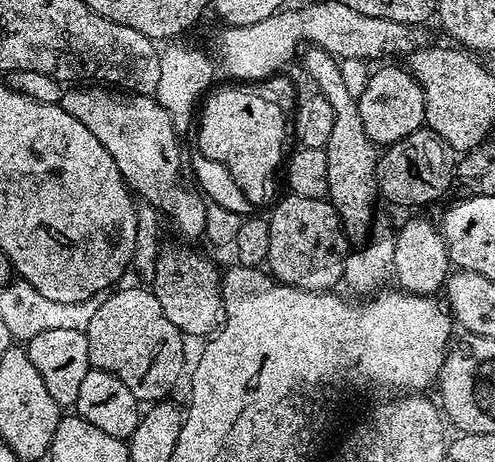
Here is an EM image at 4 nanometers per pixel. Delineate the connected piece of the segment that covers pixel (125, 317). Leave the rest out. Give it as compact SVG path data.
M151 288L119 289L109 292L103 298L105 301L93 308L87 330L90 366L126 383L137 402L165 400L171 394L168 392L179 383L180 372L184 369L185 338L178 327L166 319L162 303L158 303Z

